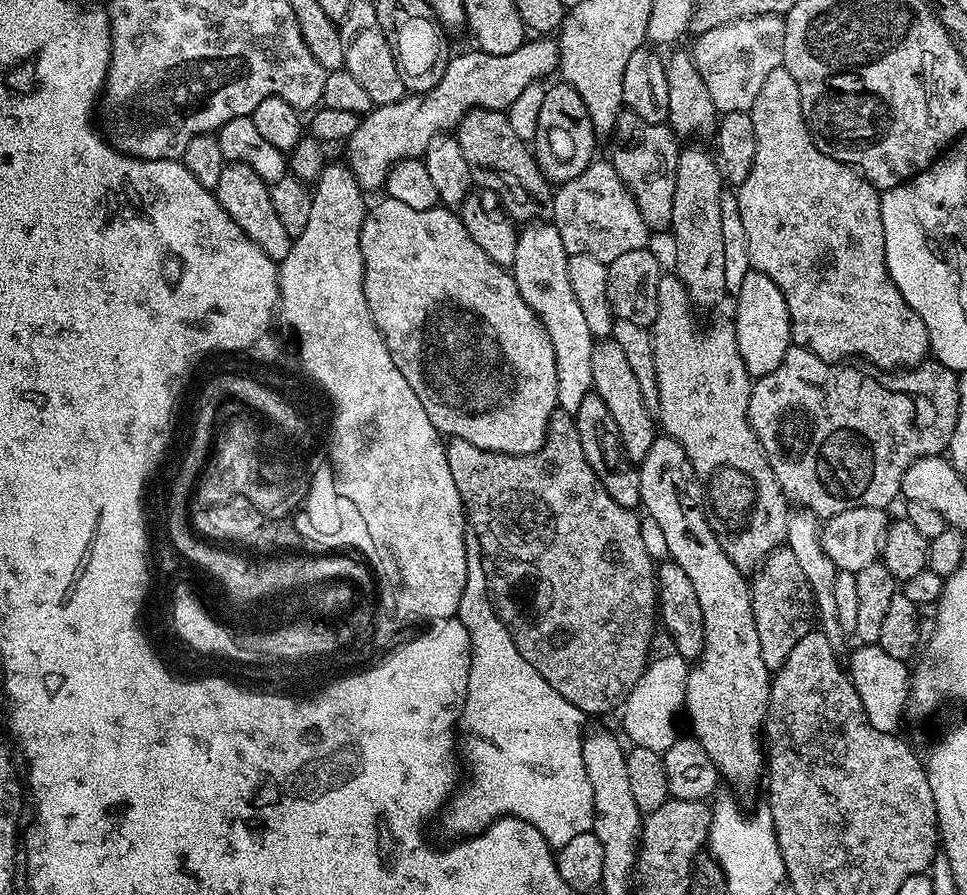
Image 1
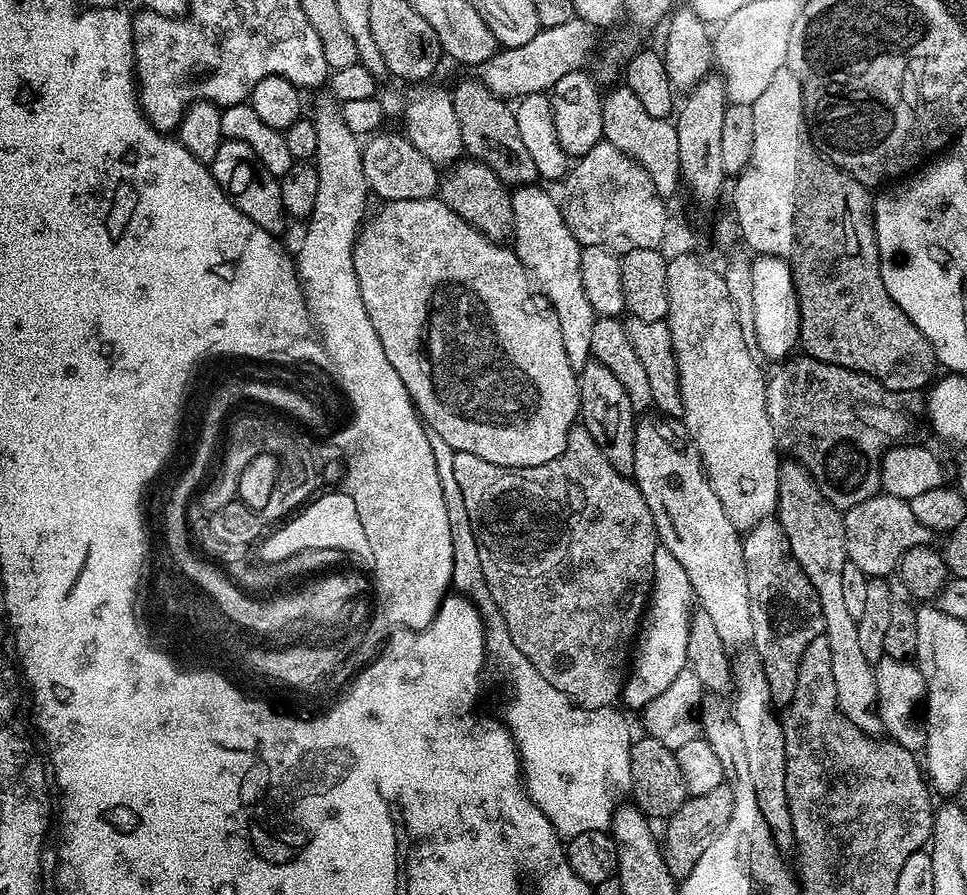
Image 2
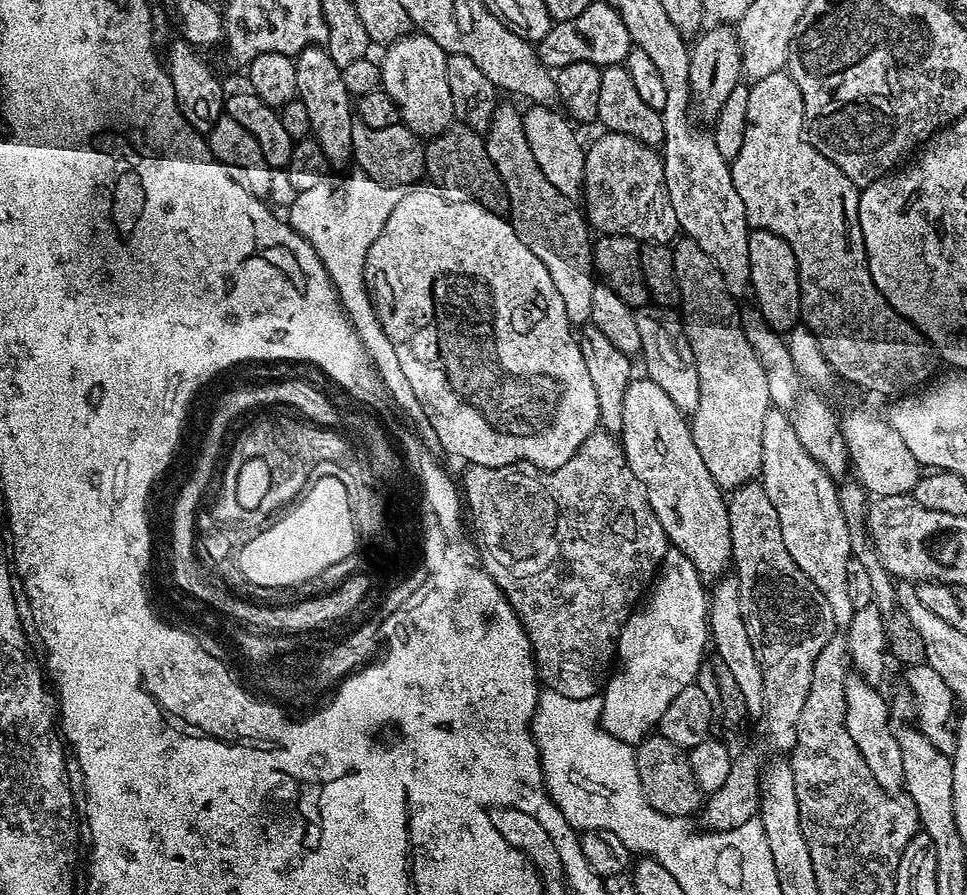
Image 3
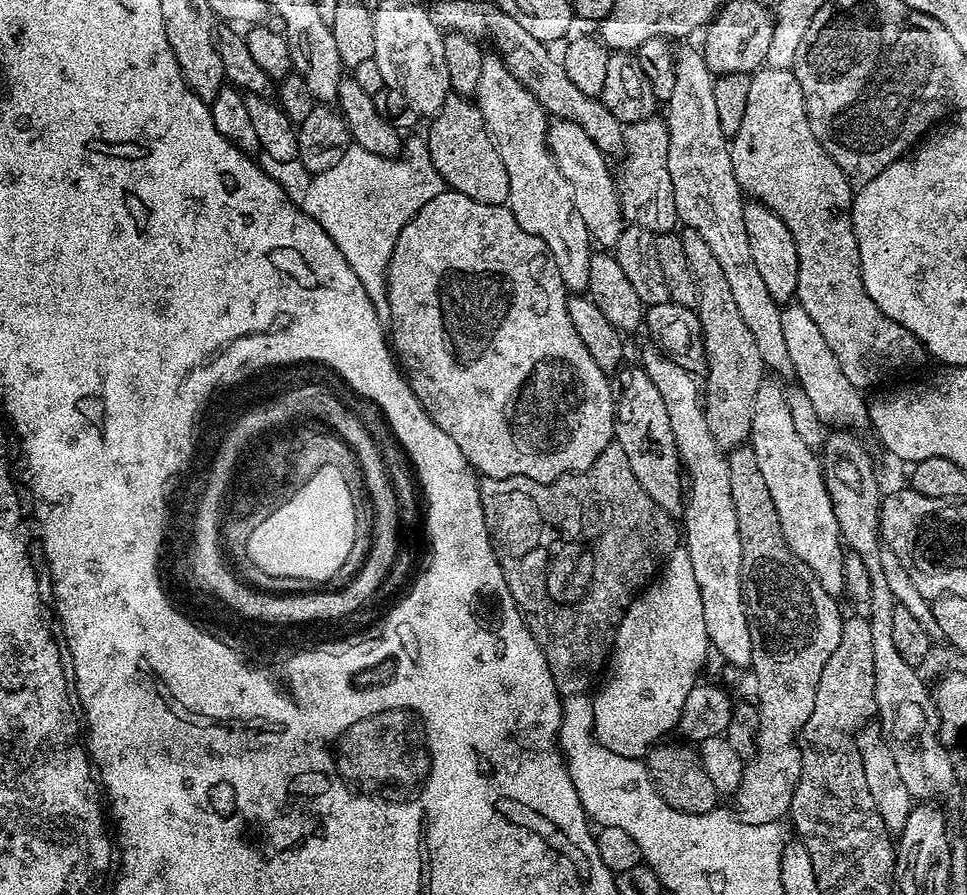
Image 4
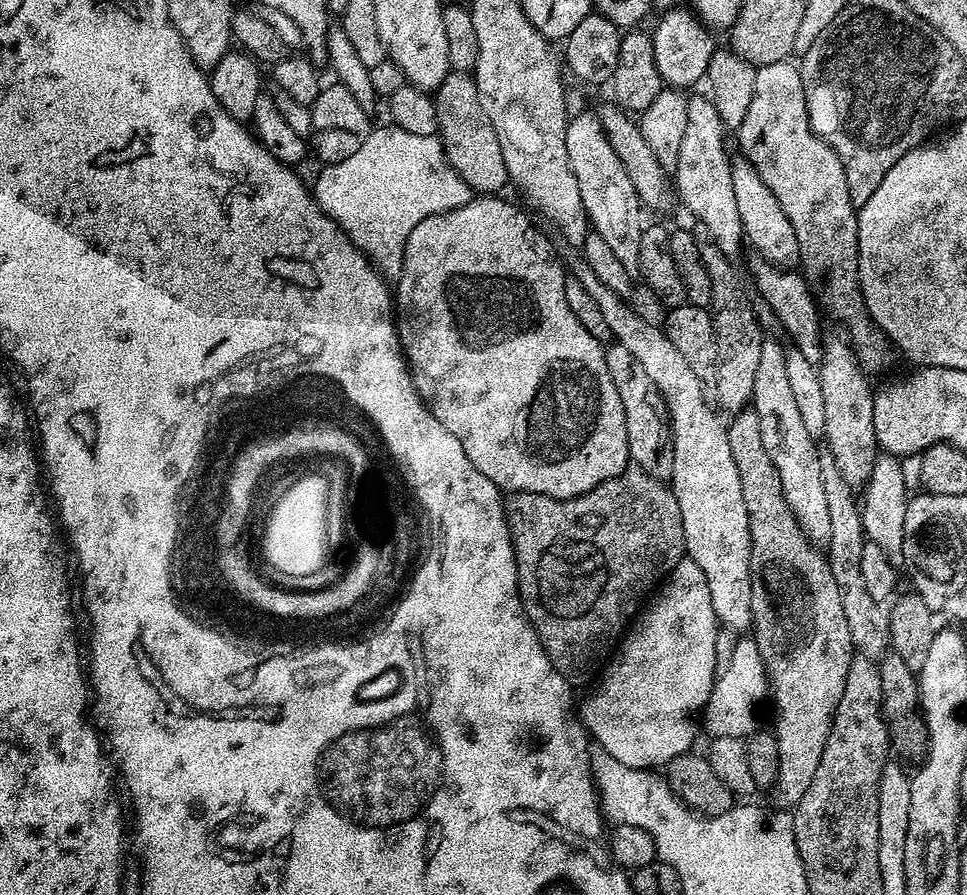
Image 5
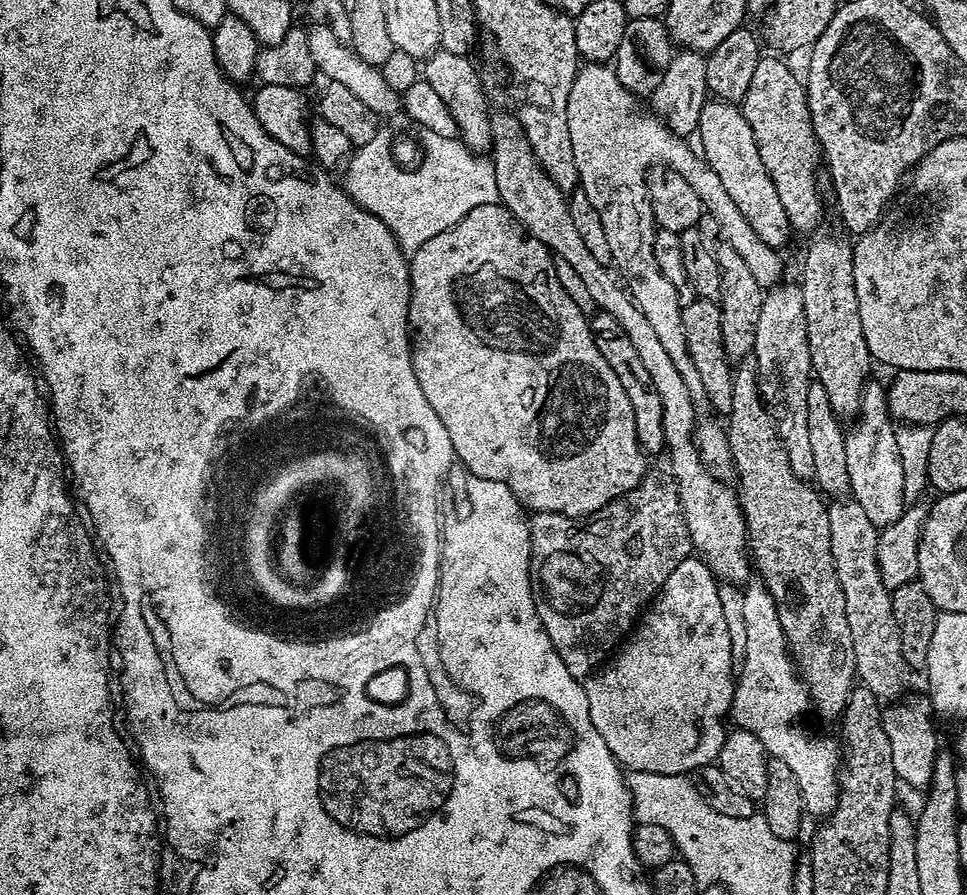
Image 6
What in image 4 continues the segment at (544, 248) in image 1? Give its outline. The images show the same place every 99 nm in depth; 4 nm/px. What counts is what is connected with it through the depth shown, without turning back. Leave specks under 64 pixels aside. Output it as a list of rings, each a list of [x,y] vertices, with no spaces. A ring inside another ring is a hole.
[[[488,54],[484,57],[484,61],[482,62],[482,82],[476,87],[474,103],[480,107],[482,118],[488,124],[488,129],[492,135],[492,141],[496,144],[498,154],[502,154],[502,162],[505,164],[506,174],[510,178],[510,194],[508,195],[507,207],[511,208],[514,218],[518,218],[518,226],[522,226],[522,230],[526,230],[526,234],[534,234],[538,238],[542,238],[542,242],[546,242],[546,246],[558,266],[558,274],[562,274],[562,282],[569,293],[587,293],[588,283],[590,282],[590,258],[594,251],[594,241],[588,235],[586,222],[582,222],[582,214],[578,214],[578,206],[574,206],[574,190],[570,186],[570,182],[566,182],[566,174],[562,174],[562,170],[558,170],[558,162],[554,160],[554,154],[548,145],[548,126],[550,123],[548,112],[540,105],[538,98],[534,94],[530,94],[530,90],[526,90],[526,86],[522,86],[522,82],[518,82],[518,78],[514,78],[514,74],[510,74],[510,70],[504,65],[504,61],[496,54]]]

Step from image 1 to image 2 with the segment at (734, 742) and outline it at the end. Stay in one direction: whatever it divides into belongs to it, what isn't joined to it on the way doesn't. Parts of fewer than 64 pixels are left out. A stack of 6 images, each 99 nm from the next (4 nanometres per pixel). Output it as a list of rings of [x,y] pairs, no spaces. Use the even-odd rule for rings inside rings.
[[[663,414],[651,415],[635,421],[631,475],[642,498],[646,498],[646,506],[650,506],[659,543],[682,562],[693,597],[710,614],[722,642],[747,645],[752,638],[752,619],[742,533],[726,518],[726,510],[722,510],[722,502],[718,502],[718,494],[714,494],[681,421]]]

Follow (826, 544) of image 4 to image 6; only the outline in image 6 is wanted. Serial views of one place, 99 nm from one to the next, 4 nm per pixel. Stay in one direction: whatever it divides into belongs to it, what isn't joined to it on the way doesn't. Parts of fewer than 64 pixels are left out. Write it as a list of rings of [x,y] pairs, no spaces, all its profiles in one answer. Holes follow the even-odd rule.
[[[781,282],[764,293],[762,314],[758,314],[758,330],[754,338],[752,356],[762,367],[777,372],[781,382],[784,383],[784,401],[780,404],[776,431],[780,433],[780,441],[784,443],[790,470],[794,470],[794,474],[798,477],[812,478],[813,455],[806,431],[806,396],[812,376],[810,346],[806,334],[806,318],[802,310],[802,294],[799,287],[790,288],[786,284]]]

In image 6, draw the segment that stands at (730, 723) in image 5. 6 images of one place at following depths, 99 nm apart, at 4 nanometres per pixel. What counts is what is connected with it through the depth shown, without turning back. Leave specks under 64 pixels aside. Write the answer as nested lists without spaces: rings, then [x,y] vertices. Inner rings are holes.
[[[752,583],[742,592],[745,654],[739,661],[738,675],[734,680],[730,720],[736,728],[745,728],[754,734],[769,757],[784,760],[786,766],[794,770],[805,813],[809,817],[827,818],[838,807],[838,769],[842,763],[842,752],[835,739],[811,736],[802,725],[796,724],[803,718],[804,711],[809,711],[808,689],[788,655],[788,644],[776,618],[772,595],[763,584]]]

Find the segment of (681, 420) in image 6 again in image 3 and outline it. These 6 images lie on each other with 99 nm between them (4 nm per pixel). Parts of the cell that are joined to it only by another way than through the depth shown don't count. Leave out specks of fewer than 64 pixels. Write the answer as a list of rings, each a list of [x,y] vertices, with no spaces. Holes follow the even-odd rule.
[[[728,574],[715,581],[708,602],[708,630],[710,644],[718,655],[719,663],[730,669],[730,675],[738,681],[739,688],[746,698],[746,710],[749,717],[760,718],[764,715],[764,691],[762,690],[762,666],[754,646],[750,646],[750,634],[746,634],[746,622],[742,614],[740,601],[740,582],[735,575]]]

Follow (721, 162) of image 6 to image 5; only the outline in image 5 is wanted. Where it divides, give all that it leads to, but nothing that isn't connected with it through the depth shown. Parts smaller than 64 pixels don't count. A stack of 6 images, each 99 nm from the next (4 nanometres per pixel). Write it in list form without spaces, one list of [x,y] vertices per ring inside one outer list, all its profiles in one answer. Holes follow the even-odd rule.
[[[736,158],[732,160],[732,185],[734,186],[734,202],[738,206],[738,218],[742,218],[744,239],[753,246],[752,249],[764,260],[776,264],[779,268],[795,269],[800,262],[798,238],[794,235],[794,226],[790,226],[790,218],[786,218],[786,210],[778,206],[778,198],[770,194],[770,186],[762,182],[758,170],[749,160]]]

